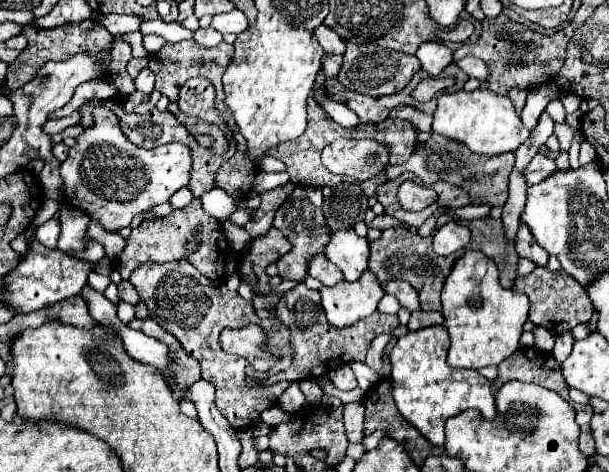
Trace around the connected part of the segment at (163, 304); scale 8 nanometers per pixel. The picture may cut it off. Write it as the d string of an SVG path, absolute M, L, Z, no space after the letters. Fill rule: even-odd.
M186 259L156 265L146 263L140 265L132 277L130 283L136 287L140 299L146 303L150 317L168 333L172 333L180 345L194 355L200 361L202 367L202 379L210 381L216 387L216 405L222 417L228 419L230 427L234 429L252 429L260 421L260 413L264 409L270 409L278 403L278 397L282 391L290 385L287 381L273 385L262 385L266 375L277 374L292 365L292 351L288 345L288 329L278 319L258 319L254 307L247 300L226 287L224 281L210 281L204 275L200 275ZM210 317L210 319L208 319ZM246 323L260 325L266 331L267 347L274 355L282 357L277 365L267 372L257 372L250 367L244 358L236 355L228 355L220 349L218 337L222 329L242 329ZM246 379L258 379L258 385L250 387ZM262 403L262 407L258 407Z

